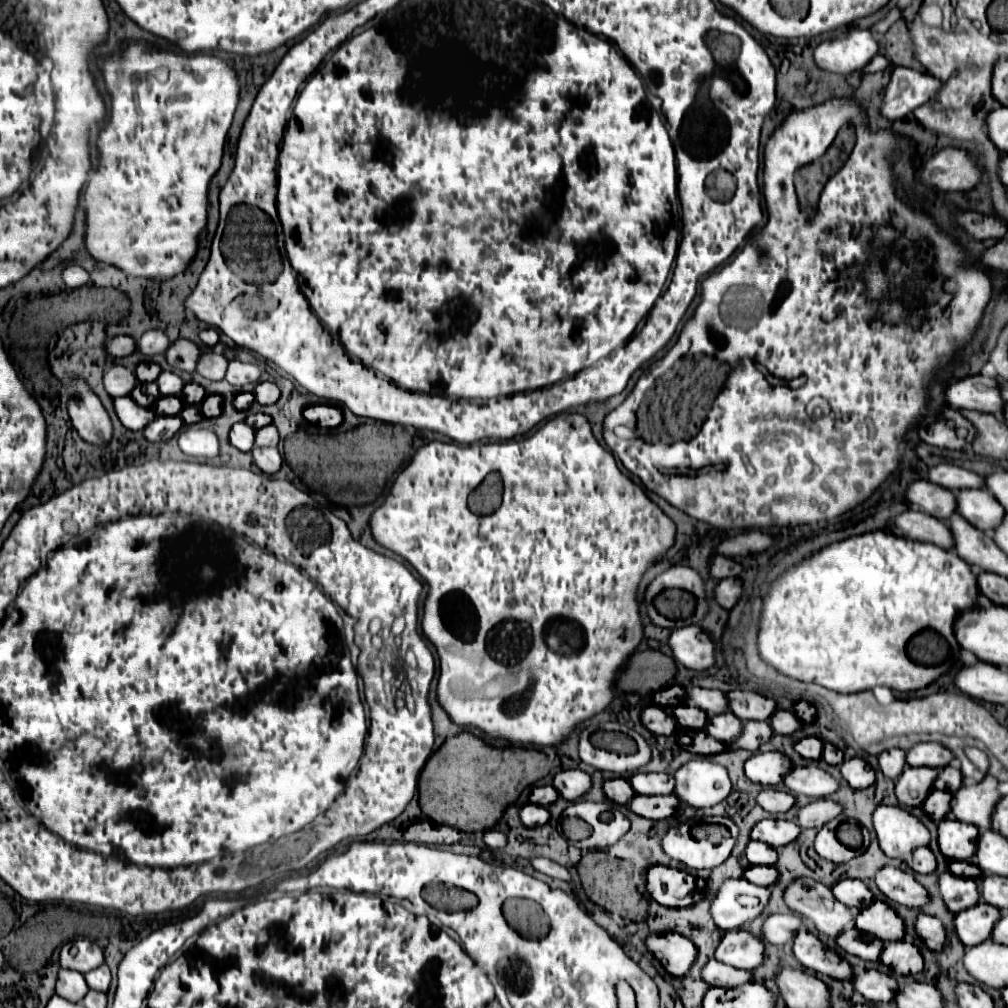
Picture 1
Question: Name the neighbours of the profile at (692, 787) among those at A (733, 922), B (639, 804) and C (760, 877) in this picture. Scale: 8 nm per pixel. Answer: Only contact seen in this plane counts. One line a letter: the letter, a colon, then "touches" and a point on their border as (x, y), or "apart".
A: apart
B: touches (678, 798)
C: apart

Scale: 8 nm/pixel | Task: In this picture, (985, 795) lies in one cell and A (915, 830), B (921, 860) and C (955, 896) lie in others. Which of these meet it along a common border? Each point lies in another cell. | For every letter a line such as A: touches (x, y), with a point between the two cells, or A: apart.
A: apart
B: apart
C: apart

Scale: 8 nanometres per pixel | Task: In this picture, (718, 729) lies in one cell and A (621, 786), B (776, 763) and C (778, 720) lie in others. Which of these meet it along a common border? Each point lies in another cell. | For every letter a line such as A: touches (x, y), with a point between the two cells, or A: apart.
A: apart
B: apart
C: apart

